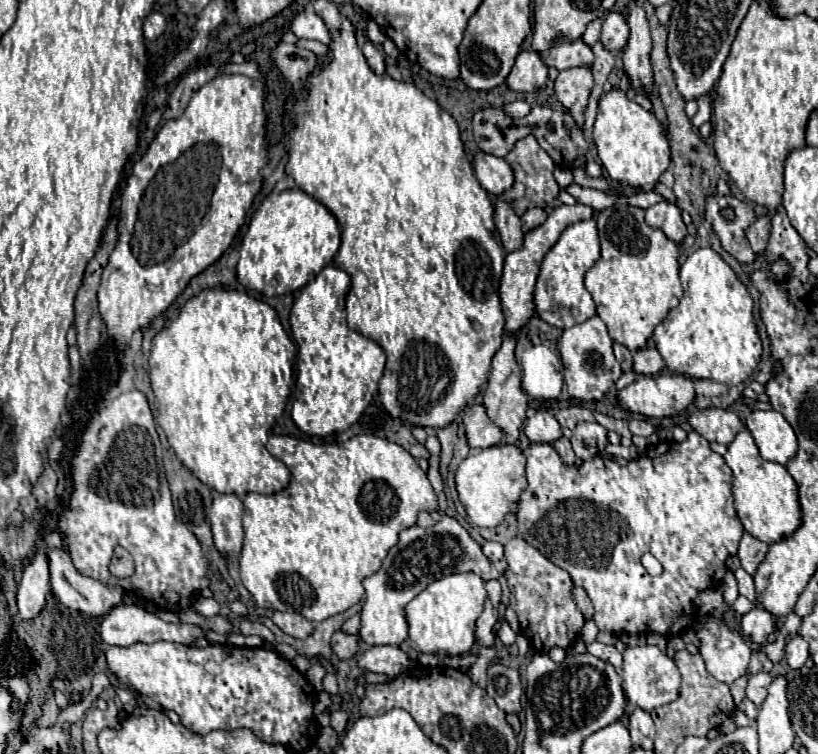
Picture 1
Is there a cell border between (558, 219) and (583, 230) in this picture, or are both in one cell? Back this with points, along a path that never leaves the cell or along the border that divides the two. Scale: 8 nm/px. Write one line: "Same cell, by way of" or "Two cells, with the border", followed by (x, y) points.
Two cells, with the border (534, 296), (542, 261), (546, 253), (558, 241), (562, 231), (572, 223), (591, 219), (595, 216)

